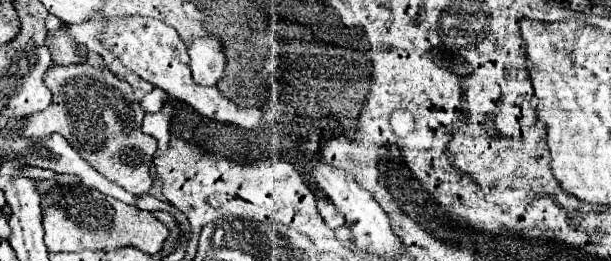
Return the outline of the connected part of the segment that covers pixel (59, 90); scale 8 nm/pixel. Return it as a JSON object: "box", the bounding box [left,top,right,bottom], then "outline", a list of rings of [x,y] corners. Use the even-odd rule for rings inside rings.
{"box":[24,63,156,193],"outline":[[[88,63],[54,65],[46,71],[44,81],[46,81],[46,87],[52,91],[52,103],[46,111],[26,117],[24,135],[42,139],[52,133],[58,133],[82,155],[84,161],[88,161],[110,183],[120,185],[128,193],[146,193],[152,187],[152,179],[154,179],[148,173],[148,165],[156,153],[156,139],[142,133],[144,111],[140,109],[132,87],[126,81],[120,81],[106,67],[92,67]]]}

